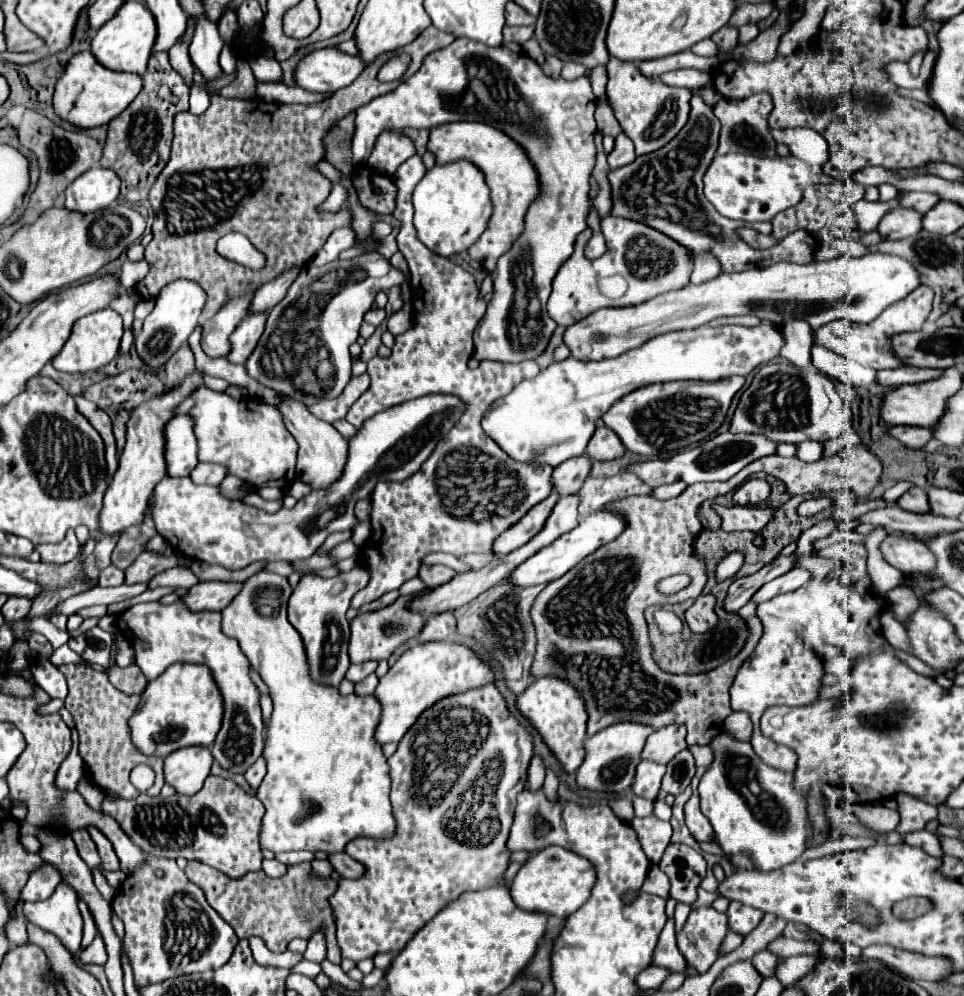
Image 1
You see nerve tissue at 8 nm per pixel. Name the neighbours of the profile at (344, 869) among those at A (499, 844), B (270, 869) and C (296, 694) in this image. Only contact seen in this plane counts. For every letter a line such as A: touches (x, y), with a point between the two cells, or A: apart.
A: touches (357, 862)
B: apart
C: touches (335, 852)

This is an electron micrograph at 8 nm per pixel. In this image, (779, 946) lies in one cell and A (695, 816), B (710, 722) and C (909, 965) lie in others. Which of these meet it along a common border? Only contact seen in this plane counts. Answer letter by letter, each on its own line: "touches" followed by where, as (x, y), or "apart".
A: apart
B: apart
C: apart

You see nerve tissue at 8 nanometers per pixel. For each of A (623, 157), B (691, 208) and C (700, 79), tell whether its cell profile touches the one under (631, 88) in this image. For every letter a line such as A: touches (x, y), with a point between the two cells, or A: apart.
A: touches (631, 142)
B: touches (676, 134)
C: touches (675, 85)

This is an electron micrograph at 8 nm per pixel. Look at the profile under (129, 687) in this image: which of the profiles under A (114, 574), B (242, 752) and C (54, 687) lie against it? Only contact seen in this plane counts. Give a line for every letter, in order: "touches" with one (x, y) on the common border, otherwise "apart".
A: apart
B: touches (142, 672)
C: apart

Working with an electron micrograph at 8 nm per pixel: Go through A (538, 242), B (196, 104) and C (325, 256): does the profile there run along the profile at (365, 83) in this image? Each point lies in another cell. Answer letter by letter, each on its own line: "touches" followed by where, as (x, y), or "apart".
A: touches (410, 76)
B: touches (204, 110)
C: touches (327, 239)

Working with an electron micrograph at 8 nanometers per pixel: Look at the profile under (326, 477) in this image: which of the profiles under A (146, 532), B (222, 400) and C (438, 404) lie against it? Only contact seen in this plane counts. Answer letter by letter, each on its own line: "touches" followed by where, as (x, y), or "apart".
A: apart
B: touches (293, 438)
C: touches (341, 471)

